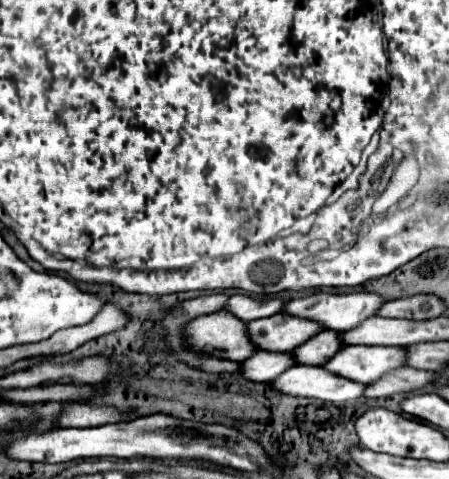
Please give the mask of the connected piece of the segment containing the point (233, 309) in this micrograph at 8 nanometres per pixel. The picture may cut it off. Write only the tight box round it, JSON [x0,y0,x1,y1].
[223,294,285,322]

